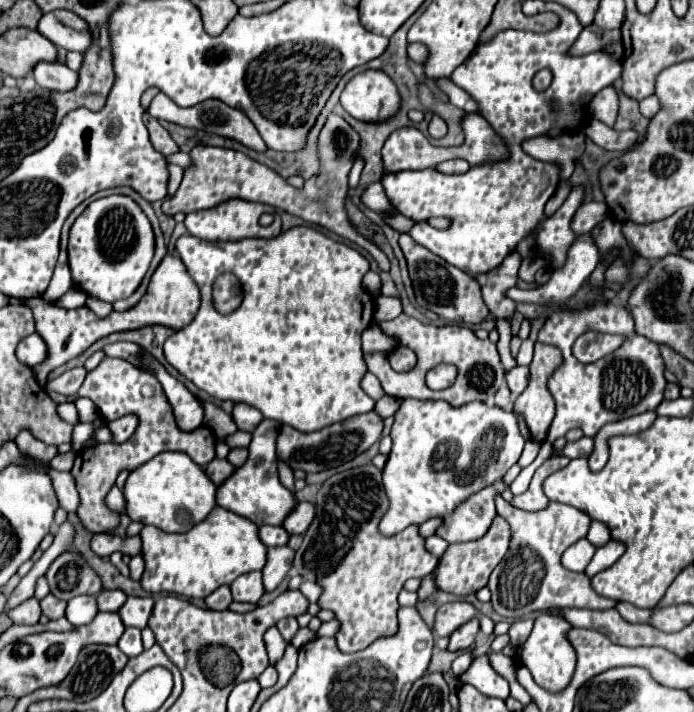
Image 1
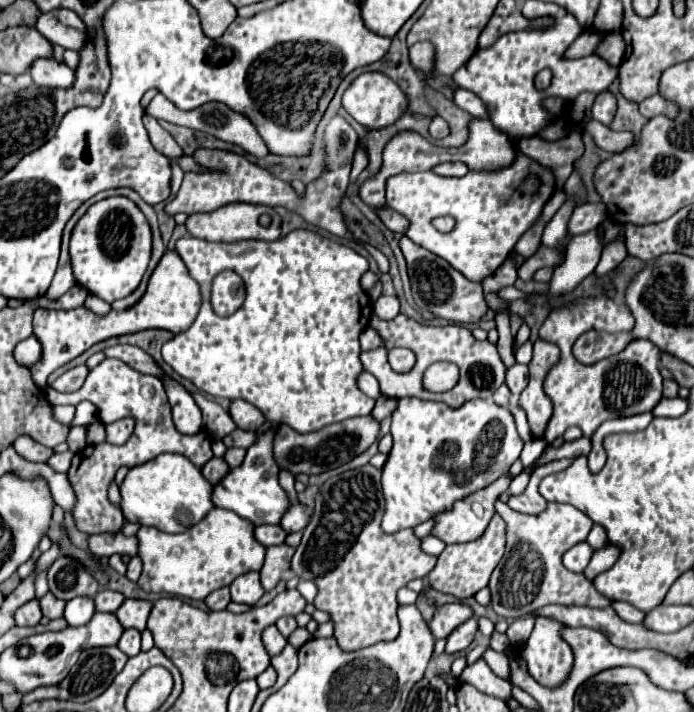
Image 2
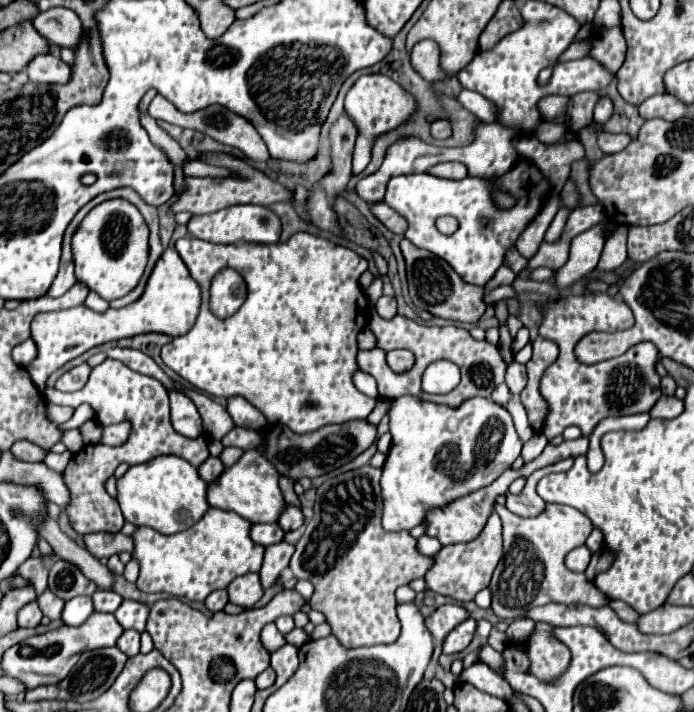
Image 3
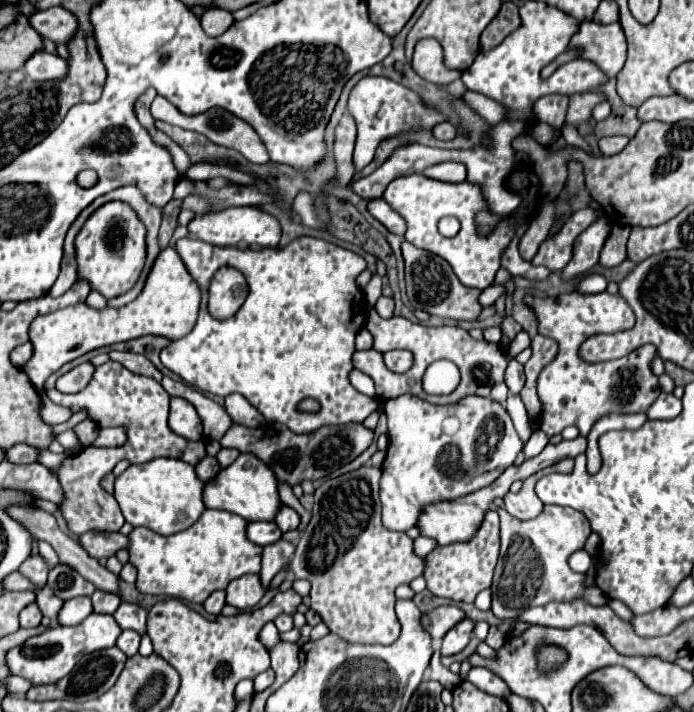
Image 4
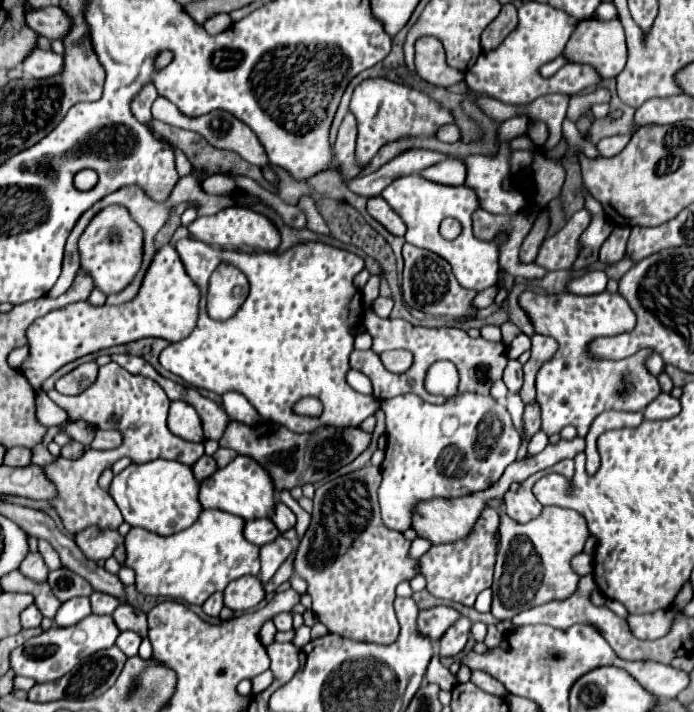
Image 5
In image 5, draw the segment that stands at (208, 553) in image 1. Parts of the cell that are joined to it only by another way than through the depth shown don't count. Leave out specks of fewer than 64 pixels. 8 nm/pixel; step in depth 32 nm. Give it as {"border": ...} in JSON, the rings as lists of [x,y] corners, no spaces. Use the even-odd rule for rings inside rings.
{"border":[[[204,509],[200,512],[198,520],[172,536],[158,536],[152,534],[144,528],[130,528],[130,532],[124,536],[124,546],[126,546],[126,560],[122,566],[128,566],[136,572],[136,590],[140,594],[150,594],[150,596],[166,596],[172,600],[182,600],[188,604],[198,604],[202,606],[208,596],[214,592],[222,592],[232,580],[242,578],[246,574],[258,576],[260,572],[260,558],[258,552],[260,548],[244,540],[244,520],[217,509]]]}

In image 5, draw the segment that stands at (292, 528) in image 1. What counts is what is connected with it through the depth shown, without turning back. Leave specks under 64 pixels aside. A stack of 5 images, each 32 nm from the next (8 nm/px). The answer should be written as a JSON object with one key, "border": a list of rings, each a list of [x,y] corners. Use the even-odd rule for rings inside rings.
{"border":[[[276,502],[274,514],[270,516],[270,520],[276,524],[276,528],[280,528],[280,532],[286,532],[286,530],[294,528],[294,524],[296,524],[294,512],[286,504],[282,504],[282,502]]]}

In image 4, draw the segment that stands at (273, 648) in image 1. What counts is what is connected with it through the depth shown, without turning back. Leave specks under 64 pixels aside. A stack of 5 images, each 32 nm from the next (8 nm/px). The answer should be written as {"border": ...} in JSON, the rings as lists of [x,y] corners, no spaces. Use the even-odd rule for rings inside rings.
{"border":[[[274,622],[264,624],[264,628],[262,628],[262,632],[260,632],[260,640],[262,640],[262,644],[264,644],[266,648],[272,648],[272,644],[278,644],[278,642],[280,642],[278,630],[276,630]]]}

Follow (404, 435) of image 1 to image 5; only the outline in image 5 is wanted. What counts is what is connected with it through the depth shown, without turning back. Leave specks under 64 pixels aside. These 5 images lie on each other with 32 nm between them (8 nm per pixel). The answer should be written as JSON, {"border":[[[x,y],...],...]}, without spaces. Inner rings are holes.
{"border":[[[437,361],[427,372],[425,388],[431,394],[444,396],[447,399],[444,404],[428,404],[416,398],[416,394],[402,394],[380,402],[386,414],[388,438],[378,500],[384,524],[396,532],[408,530],[410,512],[420,500],[430,500],[434,496],[454,498],[486,490],[496,484],[506,466],[516,460],[520,434],[506,406],[492,396],[458,394],[458,383],[455,365],[450,361]]]}

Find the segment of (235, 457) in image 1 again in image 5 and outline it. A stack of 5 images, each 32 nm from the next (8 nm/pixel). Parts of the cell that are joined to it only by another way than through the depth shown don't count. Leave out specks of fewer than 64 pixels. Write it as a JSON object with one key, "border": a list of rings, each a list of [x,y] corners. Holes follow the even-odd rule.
{"border":[[[218,448],[212,458],[216,460],[218,466],[226,466],[226,464],[230,464],[236,458],[236,454],[232,450],[228,450],[228,448]]]}

